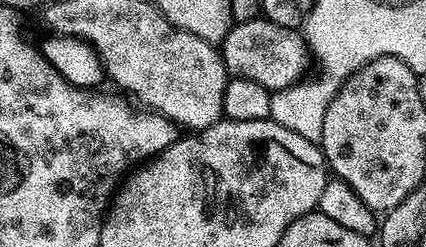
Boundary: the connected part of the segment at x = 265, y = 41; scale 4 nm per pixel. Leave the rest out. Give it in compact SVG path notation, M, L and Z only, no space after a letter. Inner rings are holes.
M267 19L233 24L222 42L224 68L232 77L254 79L269 91L287 91L305 76L304 68L310 65L308 42L297 30L278 27Z

